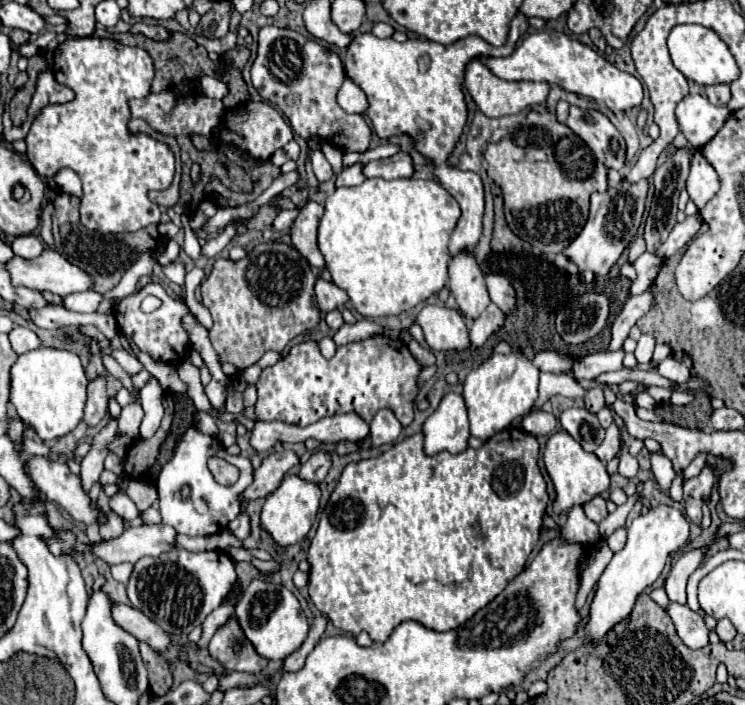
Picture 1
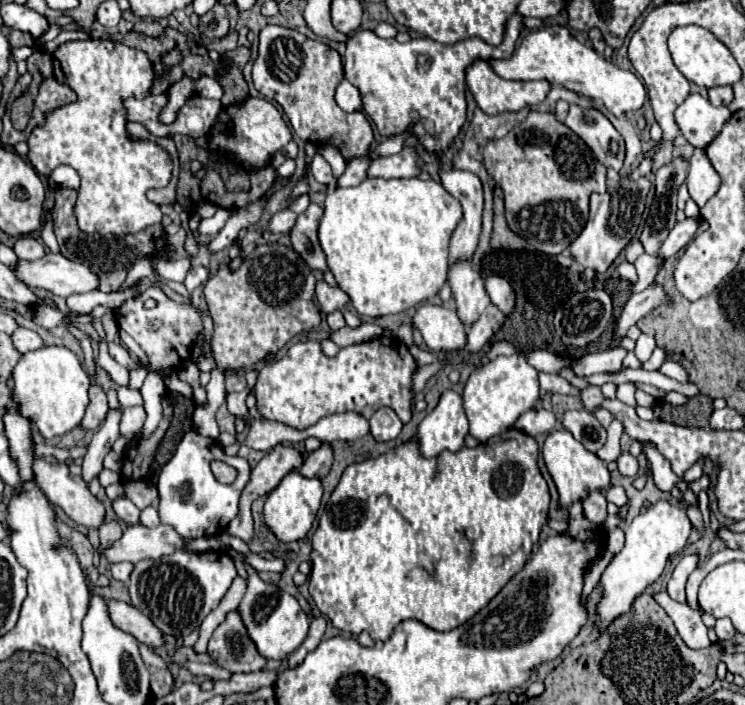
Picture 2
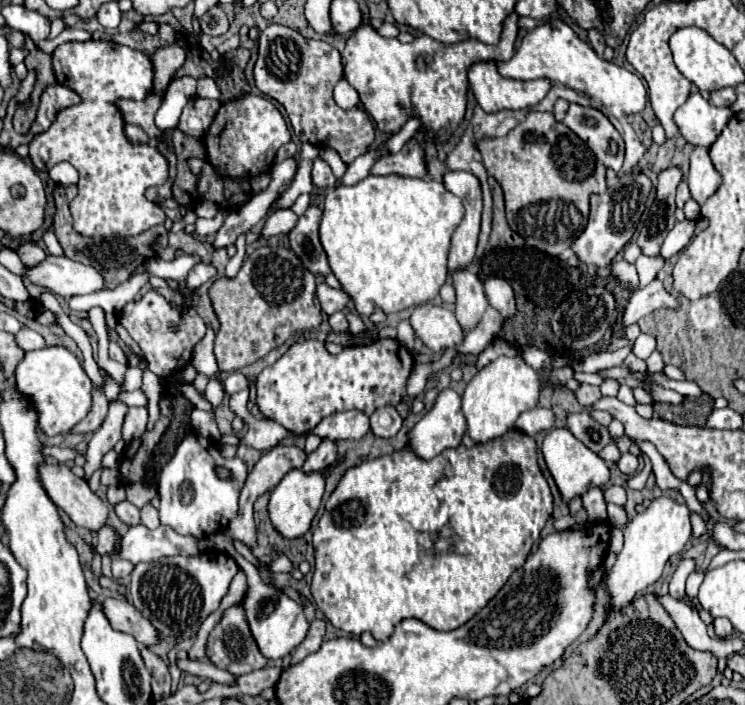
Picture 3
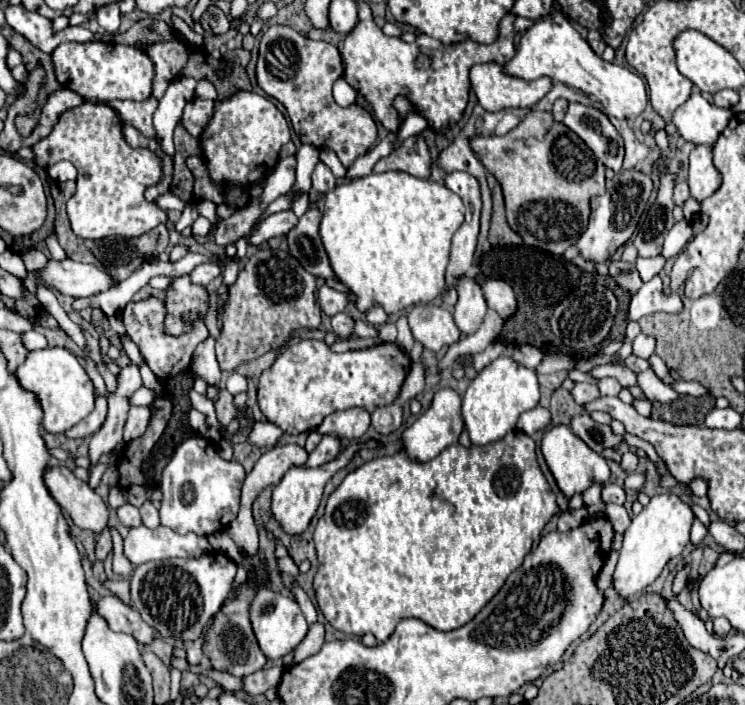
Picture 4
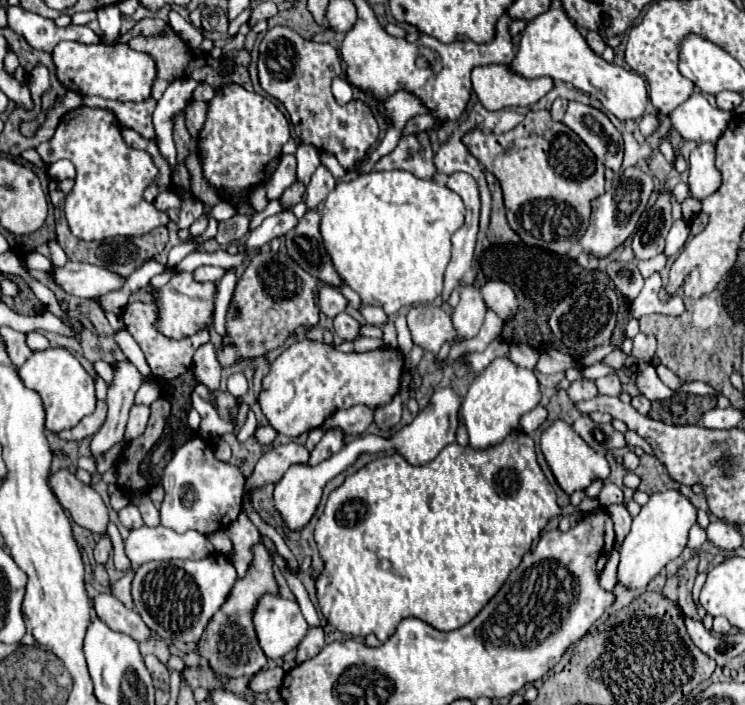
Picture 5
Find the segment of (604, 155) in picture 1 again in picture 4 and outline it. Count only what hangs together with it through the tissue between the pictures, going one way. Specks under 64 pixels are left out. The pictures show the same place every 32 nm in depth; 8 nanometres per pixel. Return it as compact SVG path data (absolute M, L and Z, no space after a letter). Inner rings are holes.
M572 102L566 110L564 124L576 132L586 146L596 154L596 158L606 166L618 172L622 168L624 144L618 130L612 126L608 116L592 106Z

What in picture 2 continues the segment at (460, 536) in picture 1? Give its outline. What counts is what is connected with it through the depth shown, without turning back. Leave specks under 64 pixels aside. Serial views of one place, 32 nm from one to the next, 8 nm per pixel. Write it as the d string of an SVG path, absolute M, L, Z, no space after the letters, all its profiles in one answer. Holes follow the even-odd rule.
M510 428L500 436L490 438L484 444L478 444L476 448L460 448L458 452L444 450L442 454L434 458L424 458L416 450L416 444L410 440L378 458L364 460L360 464L352 464L344 470L336 490L332 492L324 514L320 516L320 524L312 538L312 578L310 578L310 594L316 602L318 610L332 618L332 624L344 632L350 632L354 638L360 632L368 632L374 640L388 640L394 626L402 620L414 618L422 624L430 626L432 630L454 630L468 622L478 610L482 610L502 588L504 584L526 564L532 546L538 542L540 530L548 520L548 508L550 508L550 492L548 484L540 474L540 468L536 464L538 460L538 444L532 436L528 436L522 430Z

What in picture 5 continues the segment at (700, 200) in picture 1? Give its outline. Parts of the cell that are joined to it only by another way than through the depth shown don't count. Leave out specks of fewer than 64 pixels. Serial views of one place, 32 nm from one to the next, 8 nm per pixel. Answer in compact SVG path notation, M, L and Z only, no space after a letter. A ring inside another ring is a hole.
M712 142L698 144L696 150L692 150L688 164L690 164L690 194L698 200L704 200L706 196L714 194L720 184L720 170L716 168L716 146Z

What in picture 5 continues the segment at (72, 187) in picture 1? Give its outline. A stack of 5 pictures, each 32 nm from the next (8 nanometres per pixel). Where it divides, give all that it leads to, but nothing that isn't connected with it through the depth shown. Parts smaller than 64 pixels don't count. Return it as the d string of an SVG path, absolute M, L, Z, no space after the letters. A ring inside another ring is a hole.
M62 158L62 160L56 160L54 164L50 164L48 174L54 180L64 180L64 178L74 178L76 176L76 170L74 170L74 164L70 160L64 160Z

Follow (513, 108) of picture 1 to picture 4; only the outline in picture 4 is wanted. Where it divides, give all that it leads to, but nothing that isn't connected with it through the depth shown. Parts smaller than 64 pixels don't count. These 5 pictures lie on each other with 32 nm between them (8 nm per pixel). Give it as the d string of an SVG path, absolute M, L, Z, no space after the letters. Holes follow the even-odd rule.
M478 64L470 70L472 90L488 112L498 112L504 108L530 108L552 88L552 80L520 80L508 76L500 64Z

